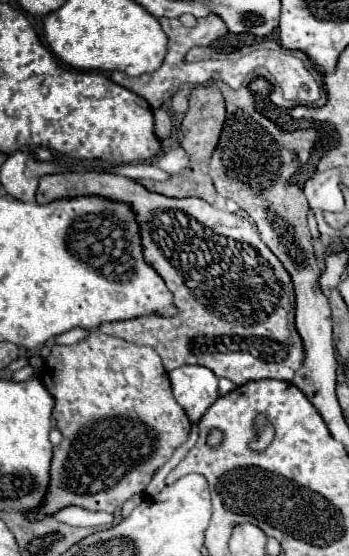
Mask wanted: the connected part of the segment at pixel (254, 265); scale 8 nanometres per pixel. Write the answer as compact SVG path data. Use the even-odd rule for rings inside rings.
M109 172L49 174L41 178L35 200L37 204L49 204L61 198L77 198L77 196L101 196L113 202L129 204L139 224L143 258L165 280L177 306L177 314L171 318L149 314L131 320L105 322L99 326L103 334L117 336L133 344L153 346L159 352L167 372L183 364L199 364L213 370L219 378L229 378L237 386L265 378L285 382L293 380L293 374L299 370L305 358L303 340L295 328L293 282L283 264L279 262L279 258L259 238L259 232L249 218L245 218L243 214L217 210L201 198L167 198L145 190L131 178Z

